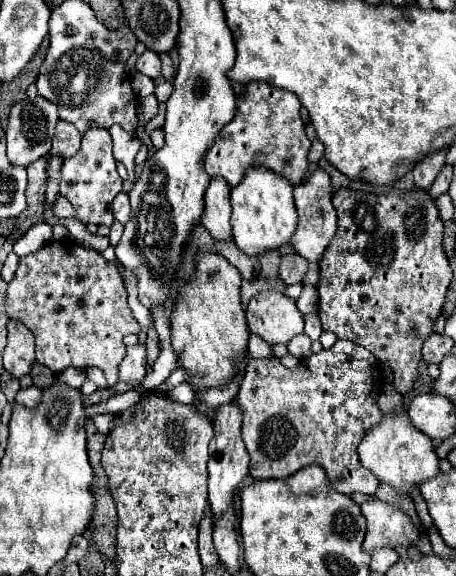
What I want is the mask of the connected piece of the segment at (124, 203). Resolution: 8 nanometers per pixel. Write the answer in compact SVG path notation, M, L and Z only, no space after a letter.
M119 192L117 198L113 200L111 204L113 208L113 218L121 224L125 224L129 220L129 214L131 214L131 208L129 208L129 196L125 192Z

